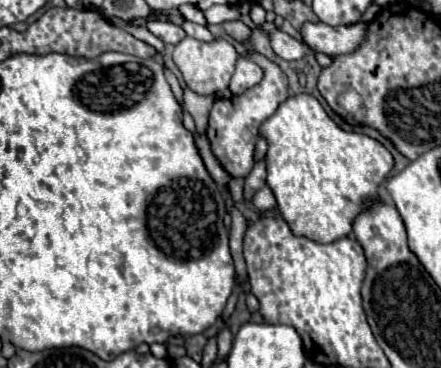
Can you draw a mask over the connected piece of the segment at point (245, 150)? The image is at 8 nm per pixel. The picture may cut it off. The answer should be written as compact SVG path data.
M248 51L246 59L258 63L262 67L262 71L264 71L262 81L238 97L216 99L210 109L210 123L208 123L208 131L206 131L208 141L212 145L212 153L216 155L220 165L232 177L246 177L252 171L252 167L254 167L252 155L254 155L254 145L258 139L258 127L268 117L272 117L274 111L278 109L278 103L282 103L282 99L288 97L288 79L276 63L272 63L270 59L266 59L264 55L260 55L256 51Z

